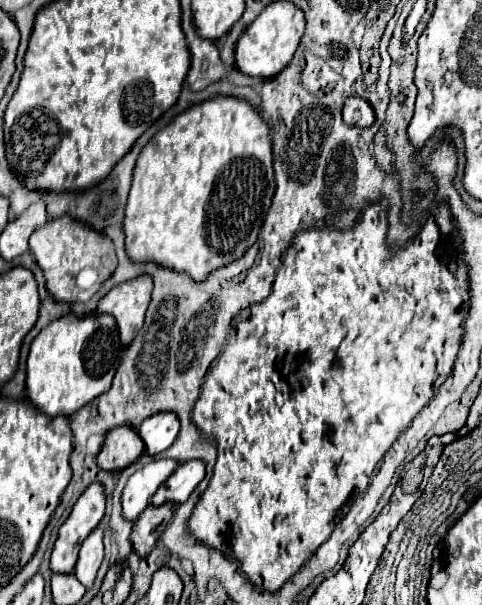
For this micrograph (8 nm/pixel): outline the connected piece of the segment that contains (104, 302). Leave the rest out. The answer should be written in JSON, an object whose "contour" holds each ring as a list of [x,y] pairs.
{"contour":[[[140,275],[126,283],[120,283],[112,287],[98,303],[96,313],[108,313],[116,319],[118,331],[120,331],[120,343],[128,347],[136,333],[140,331],[144,323],[144,313],[150,303],[152,293],[152,277]]]}

